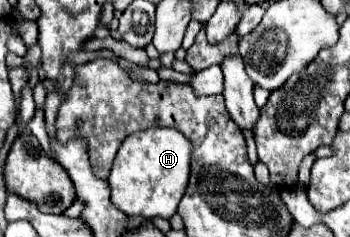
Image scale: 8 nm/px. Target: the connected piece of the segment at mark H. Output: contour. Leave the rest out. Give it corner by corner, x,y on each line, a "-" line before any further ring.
152,127
128,135
114,159
108,183
112,189
112,203
128,217
170,219
184,197
190,175
192,143
176,129

